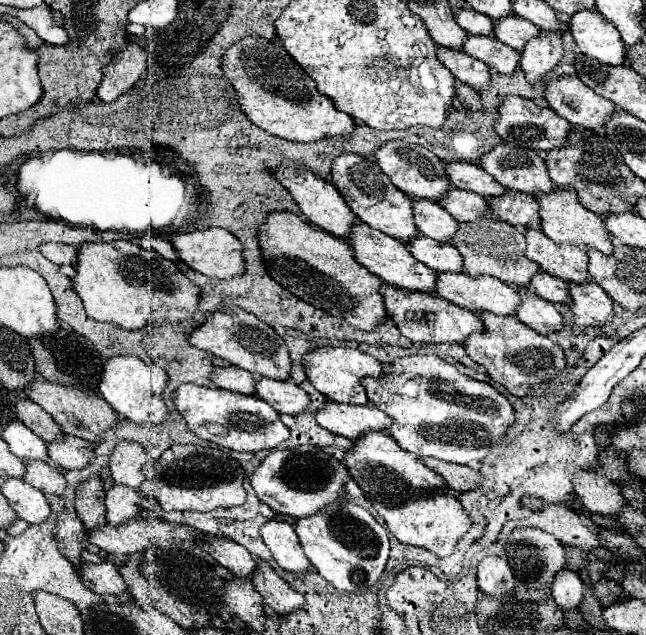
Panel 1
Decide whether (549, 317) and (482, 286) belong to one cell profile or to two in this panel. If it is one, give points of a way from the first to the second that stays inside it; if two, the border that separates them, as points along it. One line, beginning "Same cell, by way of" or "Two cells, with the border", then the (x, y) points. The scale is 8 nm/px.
Two cells, with the border (515, 287), (517, 293), (520, 295), (521, 298), (520, 305), (517, 307), (515, 315)

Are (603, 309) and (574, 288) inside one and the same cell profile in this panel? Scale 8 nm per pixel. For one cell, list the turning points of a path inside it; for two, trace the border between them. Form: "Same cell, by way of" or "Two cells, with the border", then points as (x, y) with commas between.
Same cell, by way of (592, 309)

